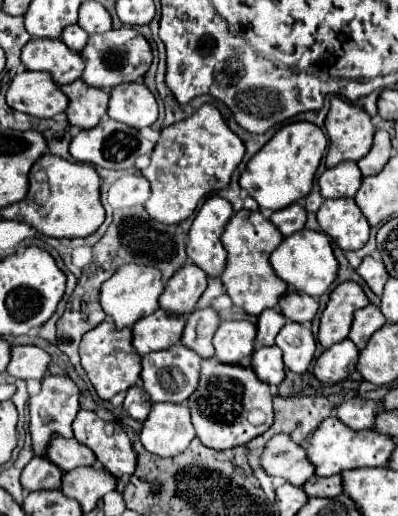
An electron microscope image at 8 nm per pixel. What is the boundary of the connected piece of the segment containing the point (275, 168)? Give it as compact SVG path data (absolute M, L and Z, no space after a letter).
M294 121L276 131L276 135L248 161L240 175L240 187L258 201L262 209L282 209L290 203L306 197L312 189L316 169L324 157L328 139L322 129L308 121Z

